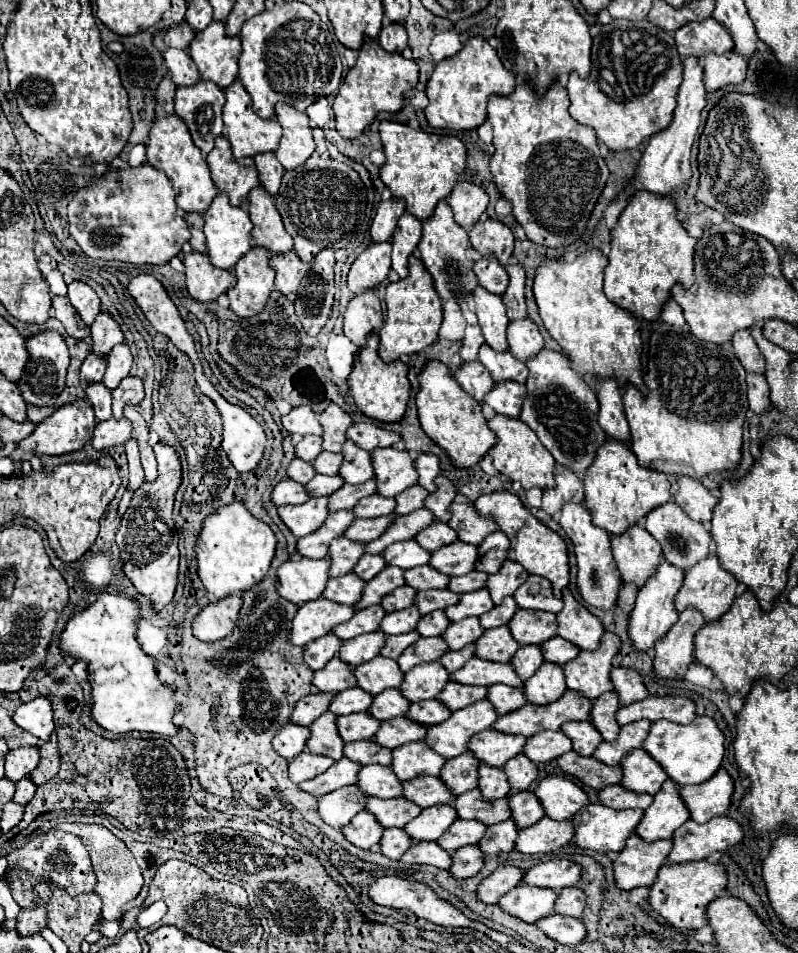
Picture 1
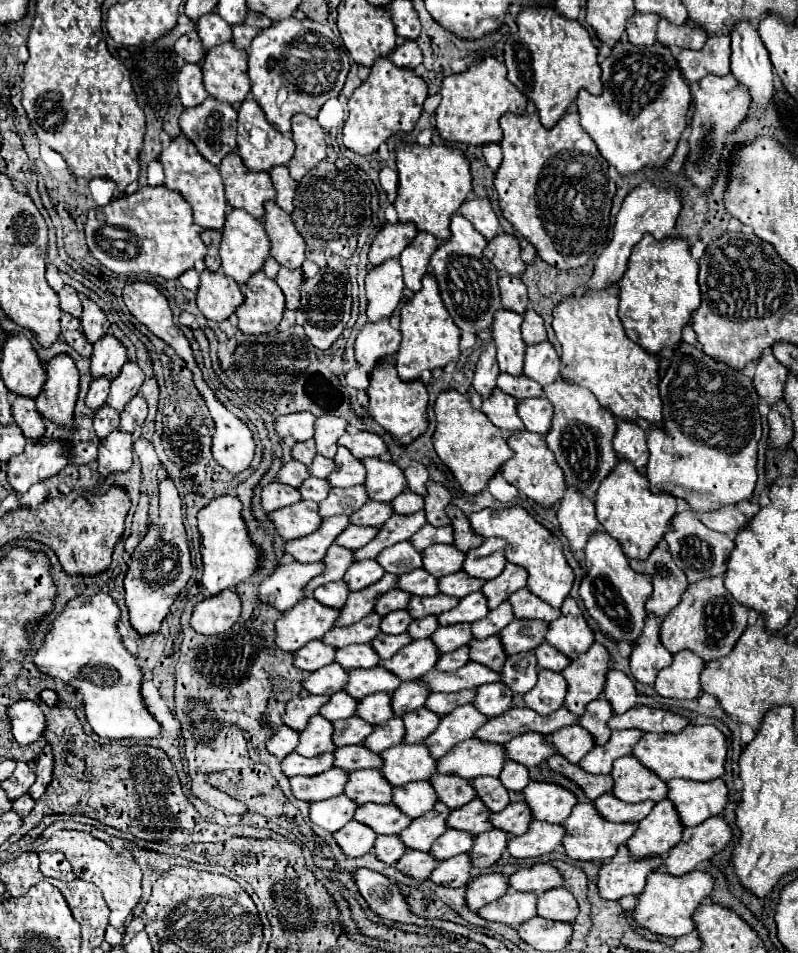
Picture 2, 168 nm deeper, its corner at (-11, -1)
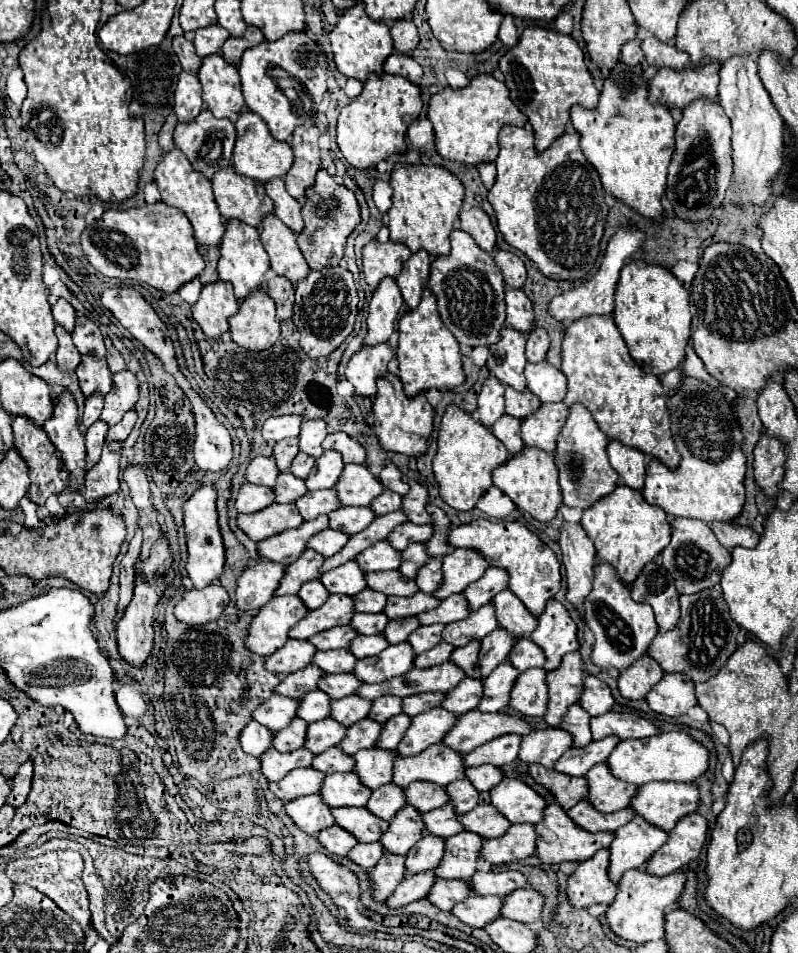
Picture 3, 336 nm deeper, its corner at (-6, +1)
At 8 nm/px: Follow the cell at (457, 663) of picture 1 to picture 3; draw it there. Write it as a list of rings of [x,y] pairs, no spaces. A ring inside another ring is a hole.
[[[441,641],[441,643],[437,643],[433,649],[429,649],[429,651],[425,651],[425,653],[419,653],[419,655],[415,657],[415,663],[413,663],[413,665],[419,667],[419,669],[427,669],[427,667],[441,665],[441,663],[449,661],[451,651],[453,651],[453,647],[451,647],[449,643],[445,643],[445,641]]]

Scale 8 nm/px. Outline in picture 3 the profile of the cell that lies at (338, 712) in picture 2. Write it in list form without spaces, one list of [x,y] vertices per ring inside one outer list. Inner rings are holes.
[[[311,691],[311,695],[303,695],[299,701],[297,717],[305,723],[313,723],[317,719],[325,719],[329,715],[329,697],[323,691]]]

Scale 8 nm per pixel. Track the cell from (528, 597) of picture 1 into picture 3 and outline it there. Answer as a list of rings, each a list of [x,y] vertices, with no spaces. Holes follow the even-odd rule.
[[[501,591],[491,599],[495,607],[495,617],[501,629],[505,629],[513,639],[529,637],[531,631],[537,627],[537,617],[529,615],[523,603],[511,593]]]

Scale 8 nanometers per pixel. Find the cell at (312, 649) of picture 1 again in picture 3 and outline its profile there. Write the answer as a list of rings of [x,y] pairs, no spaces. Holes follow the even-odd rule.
[[[287,639],[287,643],[279,651],[275,651],[275,655],[265,657],[265,667],[275,675],[289,675],[291,671],[299,671],[307,667],[315,651],[317,649],[309,641]]]

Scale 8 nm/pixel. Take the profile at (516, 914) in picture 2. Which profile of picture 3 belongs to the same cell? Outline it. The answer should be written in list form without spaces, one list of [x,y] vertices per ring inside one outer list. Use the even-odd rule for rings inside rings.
[[[471,895],[463,903],[457,903],[451,909],[451,913],[469,927],[483,927],[485,923],[491,923],[493,919],[499,917],[499,907],[501,907],[501,899],[495,895],[487,895],[487,897]]]

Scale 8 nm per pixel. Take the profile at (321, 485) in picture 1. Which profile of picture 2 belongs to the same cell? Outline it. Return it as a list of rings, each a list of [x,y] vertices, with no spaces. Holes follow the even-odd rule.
[[[308,477],[308,481],[304,481],[298,489],[302,493],[302,499],[312,499],[312,501],[320,503],[320,501],[324,501],[324,497],[328,497],[332,487],[328,485],[328,479]]]

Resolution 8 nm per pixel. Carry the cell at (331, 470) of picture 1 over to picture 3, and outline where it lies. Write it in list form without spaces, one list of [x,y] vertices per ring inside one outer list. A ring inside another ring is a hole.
[[[299,453],[299,455],[295,455],[295,459],[293,459],[293,463],[291,463],[291,467],[289,467],[289,469],[291,469],[291,473],[293,473],[295,477],[305,479],[305,477],[311,473],[313,465],[315,465],[315,459],[313,459],[311,455]]]

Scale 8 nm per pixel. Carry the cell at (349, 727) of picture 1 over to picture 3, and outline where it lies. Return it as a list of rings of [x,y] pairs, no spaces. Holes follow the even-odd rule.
[[[331,717],[309,723],[307,735],[305,735],[305,747],[315,755],[323,753],[325,749],[339,745],[339,741],[345,737],[345,733],[347,733],[347,727],[339,725]]]

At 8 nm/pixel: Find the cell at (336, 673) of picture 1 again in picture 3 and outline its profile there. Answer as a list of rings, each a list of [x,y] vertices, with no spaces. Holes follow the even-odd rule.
[[[307,665],[305,669],[283,677],[283,681],[275,687],[275,693],[283,697],[291,697],[291,699],[301,699],[305,693],[317,689],[317,681],[321,675],[323,671],[319,671],[319,667]]]

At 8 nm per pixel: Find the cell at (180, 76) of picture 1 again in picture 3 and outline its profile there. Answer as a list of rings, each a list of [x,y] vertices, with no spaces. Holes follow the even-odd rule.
[[[183,71],[177,83],[175,91],[175,115],[179,123],[191,123],[203,109],[203,99],[201,99],[201,83],[197,75]]]

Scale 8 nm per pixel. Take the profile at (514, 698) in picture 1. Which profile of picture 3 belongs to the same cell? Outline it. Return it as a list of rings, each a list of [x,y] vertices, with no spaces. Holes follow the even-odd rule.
[[[465,677],[465,679],[461,679],[461,683],[457,687],[453,687],[449,693],[445,693],[441,707],[455,715],[463,715],[477,707],[477,703],[481,701],[481,693],[483,693],[481,681]]]

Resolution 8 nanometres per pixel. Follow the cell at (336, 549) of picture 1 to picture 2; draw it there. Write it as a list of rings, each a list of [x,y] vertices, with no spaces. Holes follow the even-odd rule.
[[[332,545],[324,557],[326,569],[320,577],[312,579],[306,587],[306,593],[312,593],[316,587],[326,585],[330,581],[342,581],[344,573],[350,569],[350,565],[354,563],[354,551],[352,549],[344,549],[340,545]]]

